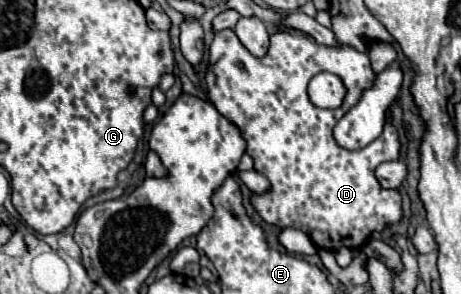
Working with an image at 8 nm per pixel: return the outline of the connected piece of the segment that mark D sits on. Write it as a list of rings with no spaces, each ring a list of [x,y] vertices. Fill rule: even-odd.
[[[222,30],[214,36],[214,42],[210,44],[210,66],[206,72],[206,88],[210,102],[218,108],[220,114],[224,114],[228,120],[232,120],[246,140],[246,152],[254,160],[254,170],[260,172],[270,180],[270,190],[262,194],[252,194],[252,206],[258,212],[258,216],[276,228],[296,228],[306,232],[316,248],[336,252],[338,248],[346,246],[350,250],[360,250],[372,236],[372,232],[382,232],[386,226],[400,224],[402,222],[402,194],[398,190],[386,190],[380,186],[380,182],[374,176],[374,170],[388,160],[400,158],[400,138],[398,130],[392,124],[392,112],[386,112],[386,124],[384,132],[368,144],[368,148],[348,152],[340,146],[336,146],[332,138],[332,128],[336,122],[360,102],[360,96],[372,88],[376,80],[376,72],[370,66],[368,54],[356,52],[350,46],[342,48],[328,48],[322,44],[316,44],[308,36],[296,36],[290,32],[274,32],[270,36],[270,48],[268,54],[262,58],[252,56],[234,30]],[[318,72],[332,72],[340,76],[348,88],[348,94],[344,98],[344,104],[338,110],[322,110],[310,104],[306,96],[306,86],[312,76]]]

